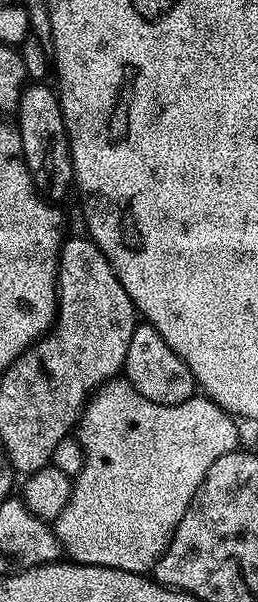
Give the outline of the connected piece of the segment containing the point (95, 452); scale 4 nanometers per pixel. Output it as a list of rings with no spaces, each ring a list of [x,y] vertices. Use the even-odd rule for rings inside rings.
[[[115,377],[103,383],[91,395],[89,403],[82,410],[82,417],[79,419],[76,428],[76,438],[82,447],[82,451],[86,454],[86,460],[80,469],[80,473],[73,480],[74,492],[64,509],[64,513],[60,513],[60,517],[53,520],[52,523],[54,534],[58,536],[58,542],[62,544],[63,552],[75,563],[139,573],[149,572],[156,560],[166,552],[166,547],[170,544],[170,538],[174,536],[175,529],[180,525],[180,517],[184,517],[184,513],[188,509],[196,489],[200,489],[208,469],[212,469],[212,465],[216,465],[216,461],[220,461],[220,457],[224,457],[224,453],[239,450],[237,425],[239,426],[235,416],[231,415],[229,411],[225,411],[221,405],[215,403],[209,397],[195,397],[184,401],[180,405],[169,407],[168,405],[156,405],[156,401],[148,401],[148,397],[140,397],[140,393],[136,393],[136,389],[132,389],[132,385],[125,377]]]

